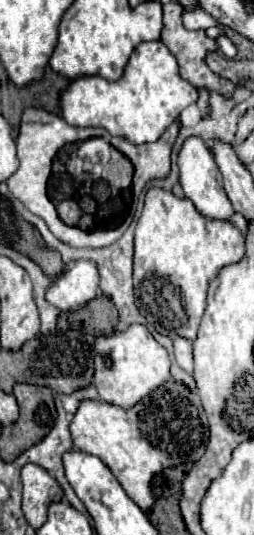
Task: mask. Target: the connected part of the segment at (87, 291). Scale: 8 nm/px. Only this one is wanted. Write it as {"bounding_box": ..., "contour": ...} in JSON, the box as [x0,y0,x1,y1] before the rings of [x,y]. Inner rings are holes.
{"bounding_box":[46,260,100,310],"contour":[[[76,260],[64,266],[64,272],[52,280],[46,300],[62,310],[80,308],[94,300],[100,286],[98,266],[92,260]]]}

